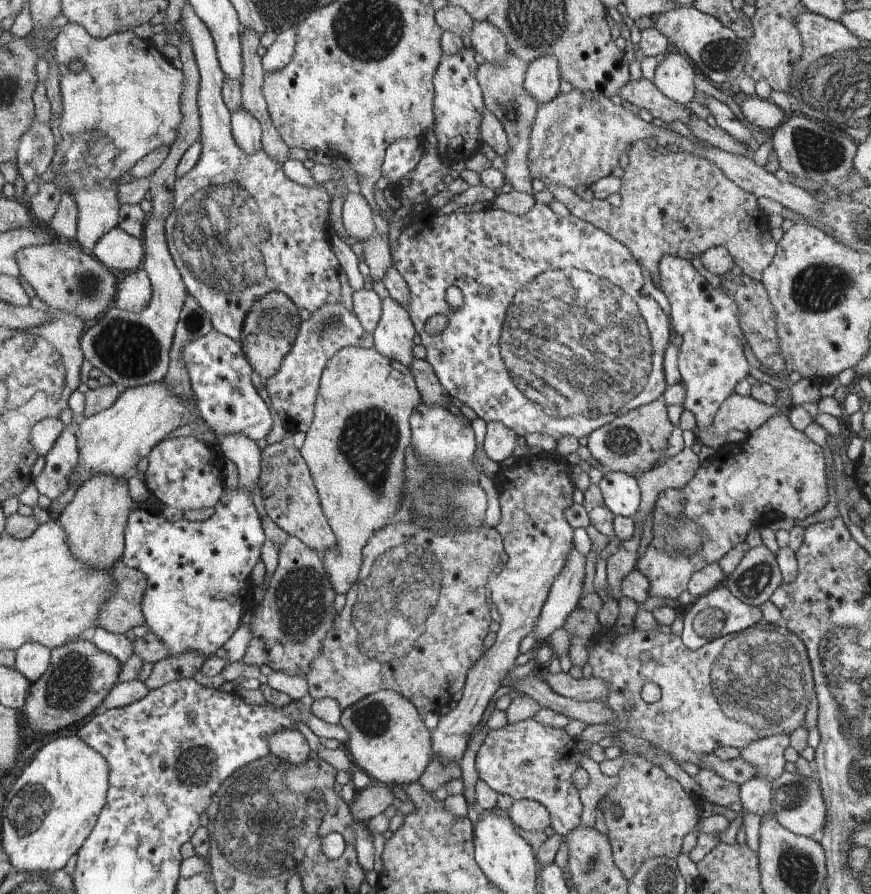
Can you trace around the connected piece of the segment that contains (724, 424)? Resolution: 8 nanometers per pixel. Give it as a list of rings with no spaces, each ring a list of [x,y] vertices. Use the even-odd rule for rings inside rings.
[[[734,393],[722,404],[717,415],[714,416],[712,432],[697,430],[698,442],[712,447],[715,451],[727,444],[726,436],[730,430],[740,430],[750,434],[764,423],[769,422],[773,416],[780,412],[788,413],[790,409],[776,408],[774,405],[764,404],[754,400],[752,396],[742,396]]]

